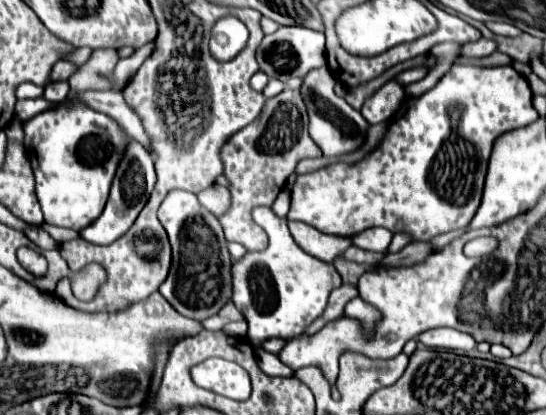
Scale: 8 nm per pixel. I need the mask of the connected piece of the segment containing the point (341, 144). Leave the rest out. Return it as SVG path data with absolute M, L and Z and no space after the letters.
M312 69L304 77L304 83L300 89L306 109L308 109L308 117L310 117L310 137L314 139L314 143L322 149L326 157L340 157L340 155L360 149L360 145L364 145L366 141L366 133L370 127L360 111L352 109L342 97L334 93L334 85L336 85L336 79L332 71Z

